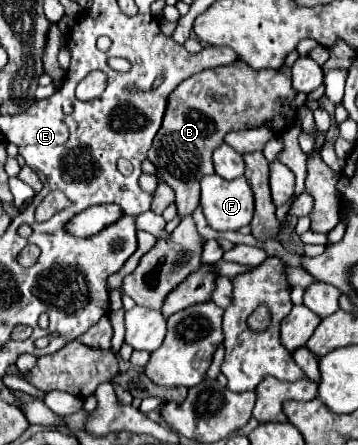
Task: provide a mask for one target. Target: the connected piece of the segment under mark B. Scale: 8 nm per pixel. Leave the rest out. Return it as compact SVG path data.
M242 59L232 65L206 69L182 81L168 97L160 131L148 151L156 173L174 189L178 213L190 215L200 203L200 177L212 173L212 153L232 131L268 127L274 135L286 133L296 121L292 101L296 89L290 77L276 69L252 69Z

